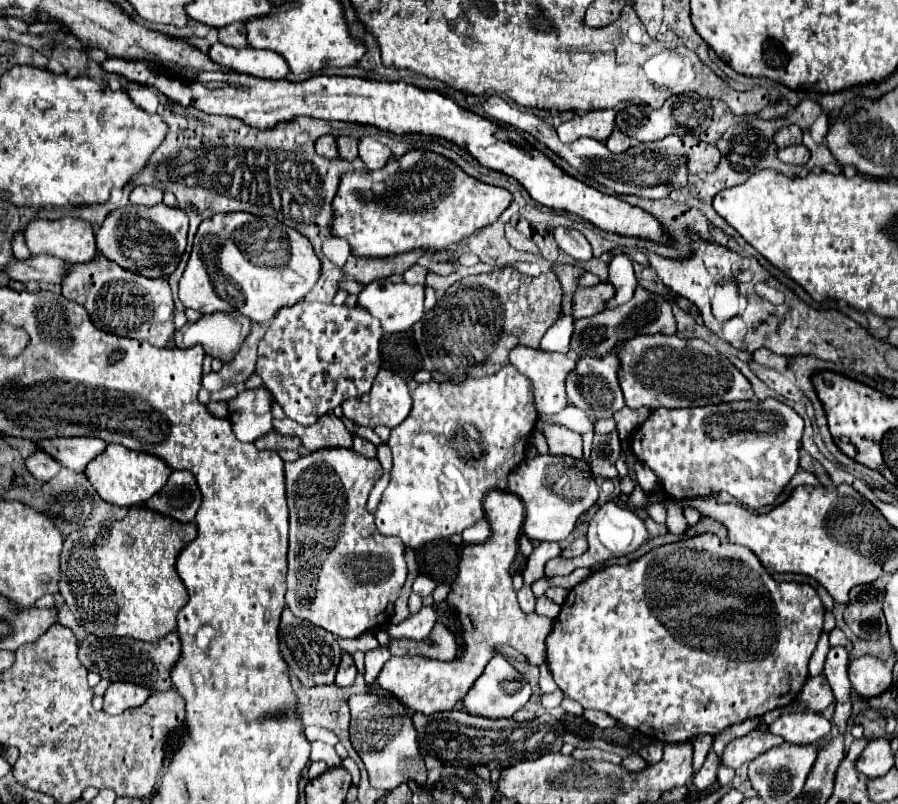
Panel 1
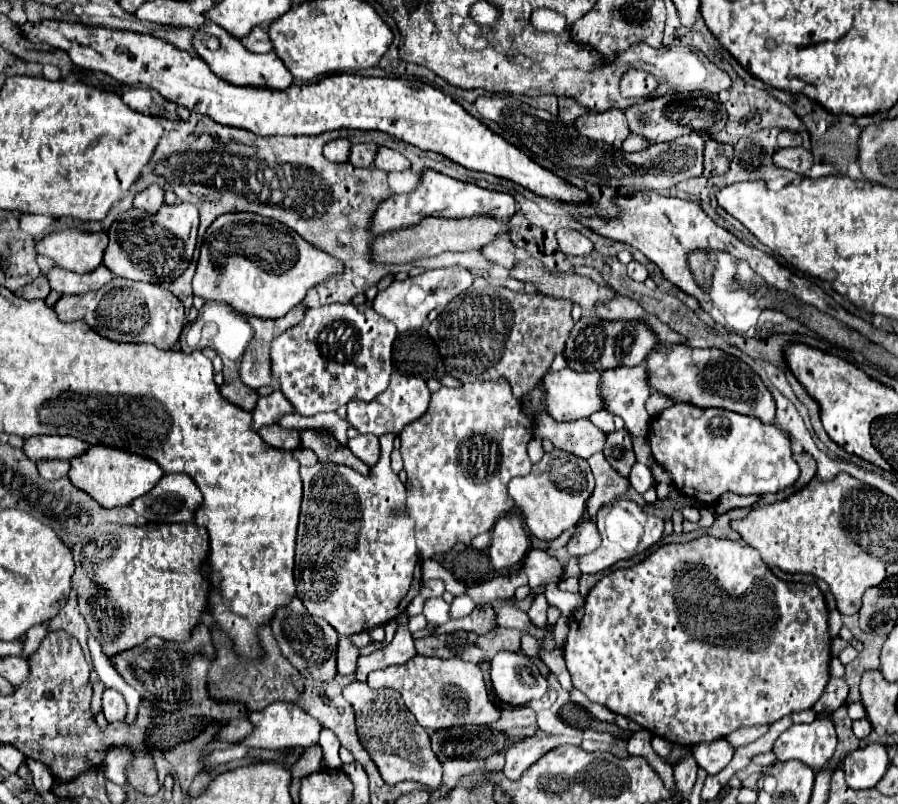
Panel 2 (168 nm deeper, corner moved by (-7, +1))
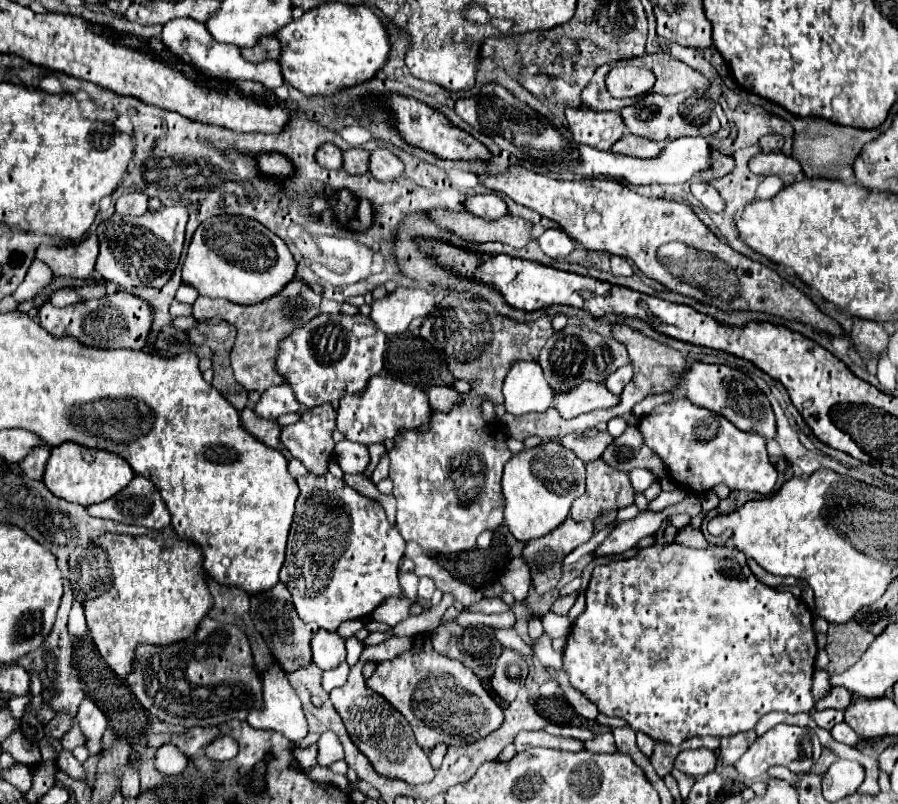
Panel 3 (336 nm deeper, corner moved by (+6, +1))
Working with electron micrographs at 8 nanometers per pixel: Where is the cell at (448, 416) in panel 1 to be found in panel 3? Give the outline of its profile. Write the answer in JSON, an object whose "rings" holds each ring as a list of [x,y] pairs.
{"rings":[[[463,394],[463,402],[451,412],[433,412],[431,430],[427,434],[399,434],[395,438],[397,448],[389,452],[391,468],[389,478],[393,482],[393,496],[397,500],[397,530],[405,540],[417,542],[427,552],[455,554],[475,548],[477,536],[483,530],[495,530],[503,522],[505,498],[501,492],[503,466],[511,458],[511,450],[505,444],[503,426],[487,424],[481,418],[479,404],[483,398]]]}

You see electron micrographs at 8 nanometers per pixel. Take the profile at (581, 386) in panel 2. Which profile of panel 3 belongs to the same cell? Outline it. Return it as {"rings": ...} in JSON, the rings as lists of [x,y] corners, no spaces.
{"rings":[[[583,382],[583,386],[569,390],[567,394],[555,396],[555,408],[563,418],[575,418],[579,414],[597,410],[597,408],[613,408],[619,404],[619,396],[611,394],[605,384]]]}

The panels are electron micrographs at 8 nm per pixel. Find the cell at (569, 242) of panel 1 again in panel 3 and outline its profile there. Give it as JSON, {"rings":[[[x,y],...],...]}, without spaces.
{"rings":[[[559,228],[545,230],[537,242],[541,250],[551,258],[565,258],[575,250],[575,242],[571,242],[571,238],[567,238],[567,234],[563,234]]]}

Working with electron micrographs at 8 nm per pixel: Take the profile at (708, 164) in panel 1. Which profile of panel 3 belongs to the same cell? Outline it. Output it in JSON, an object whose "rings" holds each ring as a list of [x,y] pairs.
{"rings":[[[717,150],[711,152],[711,170],[703,172],[703,178],[721,178],[735,170],[735,162],[731,156],[725,156]]]}

